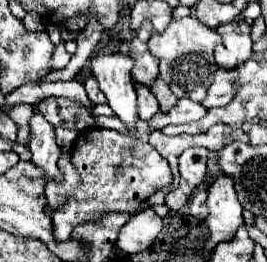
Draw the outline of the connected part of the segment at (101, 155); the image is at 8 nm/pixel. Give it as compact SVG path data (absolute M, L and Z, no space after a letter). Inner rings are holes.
M96 127L78 135L72 147L72 163L78 169L82 183L70 201L76 201L78 209L62 207L52 215L56 241L66 241L76 225L100 219L108 213L118 211L134 215L148 195L172 183L172 173L166 159L148 145L148 137L149 134L134 140L117 131Z

